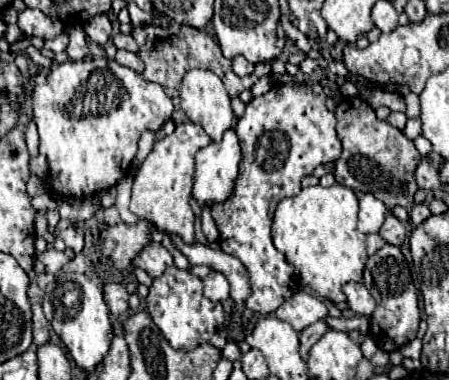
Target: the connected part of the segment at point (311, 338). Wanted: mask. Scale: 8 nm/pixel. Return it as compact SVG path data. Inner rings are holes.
M317 321L317 323L313 323L313 325L309 325L307 329L303 329L301 333L299 333L299 341L301 341L301 357L303 359L307 359L307 353L309 353L309 349L321 339L321 335L325 335L327 331L331 331L331 327L325 323L325 321Z

